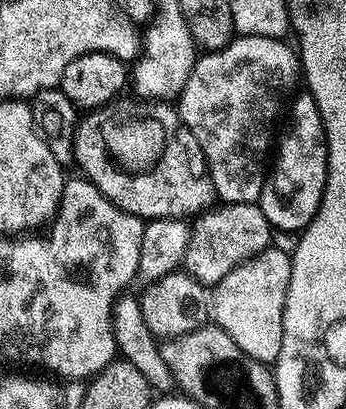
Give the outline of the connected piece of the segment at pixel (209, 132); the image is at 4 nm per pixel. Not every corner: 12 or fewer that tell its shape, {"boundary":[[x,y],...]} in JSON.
{"boundary":[[286,40],[204,52],[180,122],[220,202],[258,202],[301,77]]}

